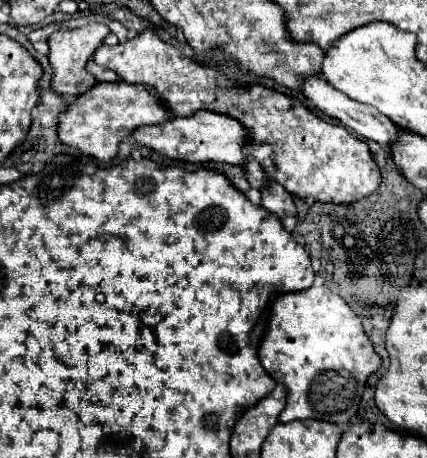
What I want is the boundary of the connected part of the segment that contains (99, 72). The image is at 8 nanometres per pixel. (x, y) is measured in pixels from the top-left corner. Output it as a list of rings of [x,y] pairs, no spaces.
[[[88,61],[88,65],[86,65],[86,69],[102,83],[102,81],[118,81],[120,77],[114,73],[114,71],[110,71],[110,69],[104,69],[104,67],[100,67],[100,65],[96,65],[94,61]]]

